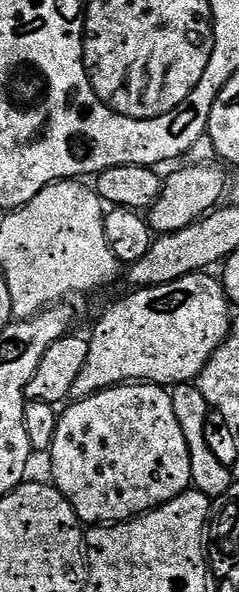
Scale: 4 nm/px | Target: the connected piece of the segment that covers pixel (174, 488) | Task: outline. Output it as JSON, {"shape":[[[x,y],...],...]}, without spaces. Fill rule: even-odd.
{"shape":[[[156,384],[112,386],[110,390],[66,405],[64,409],[57,419],[55,440],[47,458],[53,469],[52,485],[72,504],[82,523],[127,522],[190,489],[191,456],[183,428],[179,428],[179,420],[175,420],[173,395],[166,387]]]}

